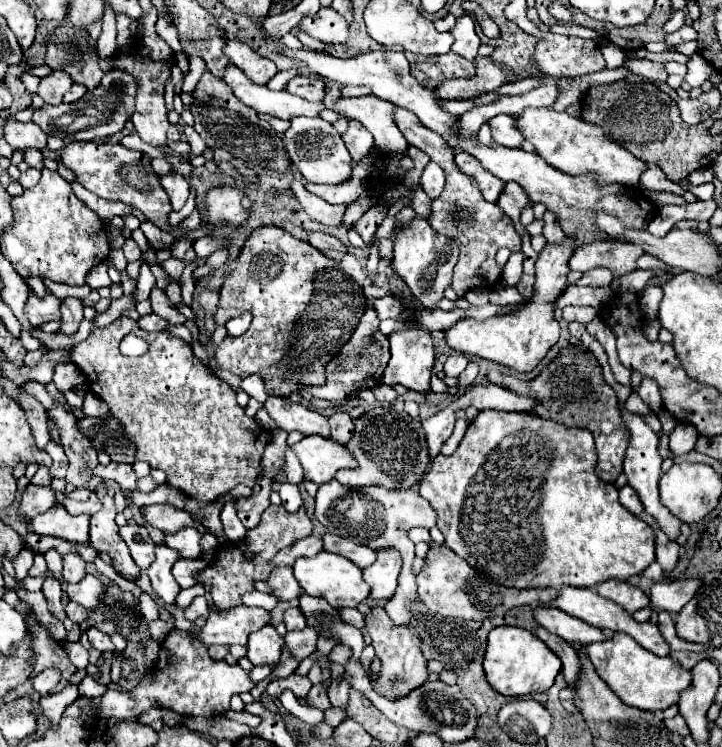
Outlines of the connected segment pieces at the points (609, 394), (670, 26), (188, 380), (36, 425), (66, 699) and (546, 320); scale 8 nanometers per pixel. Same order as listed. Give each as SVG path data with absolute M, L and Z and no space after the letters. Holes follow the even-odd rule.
M576 347L564 349L558 355L558 359L552 361L530 383L522 383L514 377L506 377L498 371L488 373L488 379L492 383L504 383L516 393L526 393L526 395L536 397L540 401L540 405L532 413L542 419L552 419L556 423L564 423L566 427L588 429L594 435L596 451L598 451L596 475L600 479L604 479L606 483L614 483L618 479L618 475L622 473L622 463L624 463L624 453L626 453L626 447L630 441L630 433L620 415L614 389L604 381L602 369L590 353L584 353Z
M683 10L674 12L671 18L664 24L663 29L667 34L679 30L685 24L685 13Z
M118 317L112 325L94 329L94 333L90 333L90 345L88 339L78 343L72 351L72 361L82 369L86 379L90 375L90 391L104 399L112 417L122 423L124 433L136 447L136 459L150 463L154 469L162 469L166 473L166 483L204 503L216 501L222 493L228 493L228 489L236 487L238 483L248 487L256 485L256 479L262 473L262 455L271 434L260 427L254 417L246 417L244 409L236 403L236 391L218 379L214 371L210 371L192 353L190 343L172 337L166 331L142 331L132 319ZM128 333L144 337L150 343L148 353L142 357L124 357L118 351L118 345Z
M20 389L20 395L18 395L18 405L24 409L26 417L28 417L28 423L30 423L30 429L32 429L32 435L36 439L36 445L40 449L46 447L46 443L50 441L50 433L48 433L48 415L46 415L46 409L44 405L28 395L24 389Z
M70 685L70 687L66 687L66 689L60 691L60 693L42 697L40 707L42 707L42 711L46 713L46 717L52 721L55 730L58 728L64 709L66 709L72 701L76 701L76 699L78 699L78 685Z
M566 237L560 243L546 243L542 253L538 255L535 264L536 279L534 295L526 307L522 307L516 313L508 313L504 317L492 317L488 321L458 321L452 329L446 333L446 341L452 349L464 353L464 355L476 355L480 359L494 361L498 365L504 365L508 369L528 373L532 371L544 355L550 351L550 347L558 341L558 321L554 319L554 301L560 296L560 289L568 285L568 259L572 257L576 249L576 241Z

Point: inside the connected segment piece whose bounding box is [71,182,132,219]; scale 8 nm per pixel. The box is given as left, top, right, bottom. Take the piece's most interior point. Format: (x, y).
(106, 209)

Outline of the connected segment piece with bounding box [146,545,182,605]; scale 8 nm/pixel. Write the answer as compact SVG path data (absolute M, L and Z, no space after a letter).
M158 545L156 547L156 559L154 563L148 567L148 577L150 577L150 583L152 583L152 589L164 599L166 605L172 605L176 595L181 591L178 587L176 579L172 577L172 565L176 561L180 561L180 553L170 549L168 545Z

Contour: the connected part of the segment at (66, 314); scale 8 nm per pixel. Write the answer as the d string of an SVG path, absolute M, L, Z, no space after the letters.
M66 297L64 305L62 305L62 321L60 321L58 333L62 333L62 335L76 333L80 321L82 321L82 309L84 309L84 305L80 299Z

